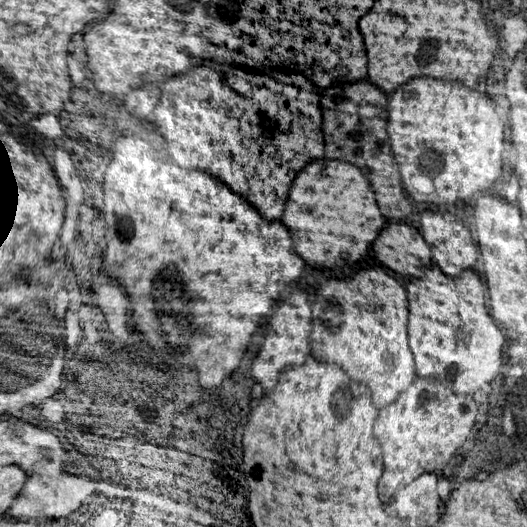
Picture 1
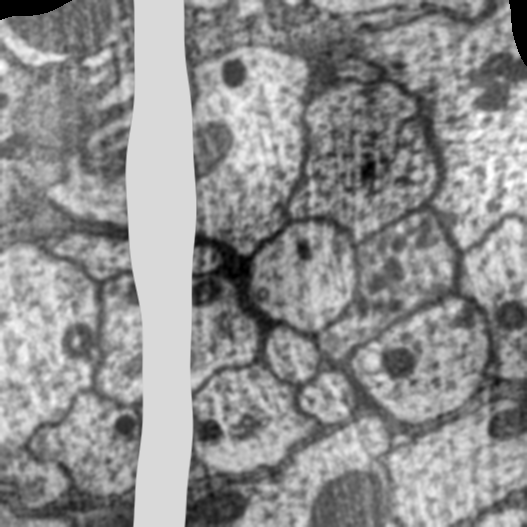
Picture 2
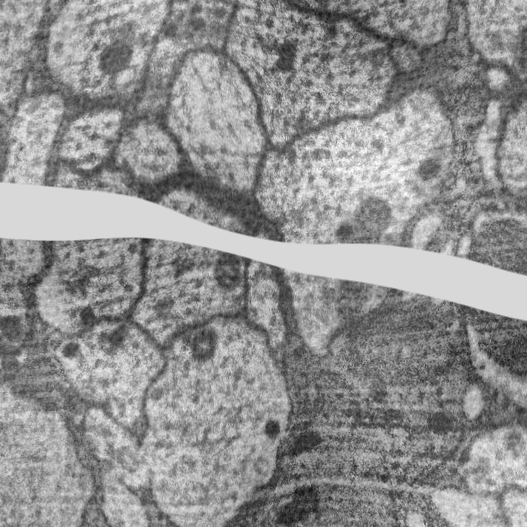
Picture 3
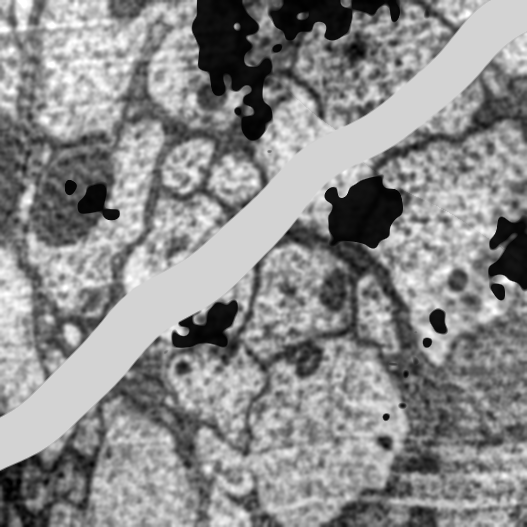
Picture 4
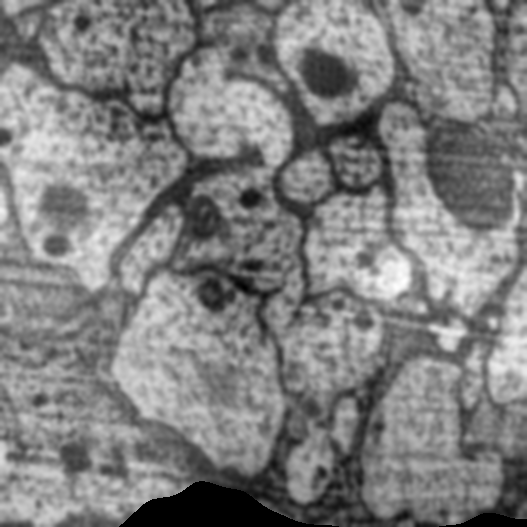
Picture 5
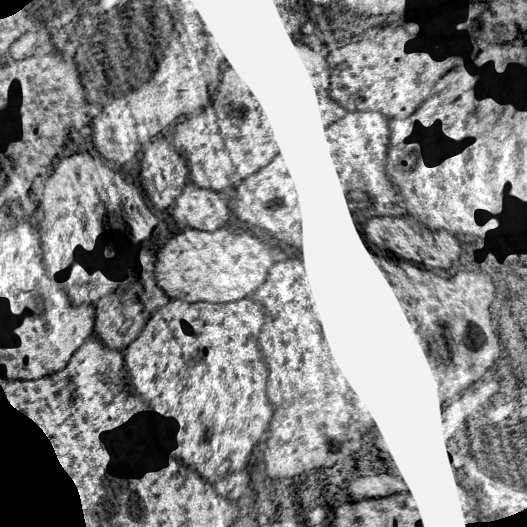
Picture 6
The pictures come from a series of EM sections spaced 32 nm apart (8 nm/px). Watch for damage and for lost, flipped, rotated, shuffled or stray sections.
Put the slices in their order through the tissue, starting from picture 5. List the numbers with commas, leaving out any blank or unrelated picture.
5, 6, 4, 3, 1, 2

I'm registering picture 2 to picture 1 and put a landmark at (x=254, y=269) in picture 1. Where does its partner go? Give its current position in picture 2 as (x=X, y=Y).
(x=245, y=213)

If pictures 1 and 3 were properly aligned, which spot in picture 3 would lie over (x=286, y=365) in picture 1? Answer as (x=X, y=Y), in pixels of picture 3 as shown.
(x=259, y=329)

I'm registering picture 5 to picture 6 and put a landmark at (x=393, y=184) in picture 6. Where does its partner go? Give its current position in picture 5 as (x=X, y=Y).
(x=199, y=272)

